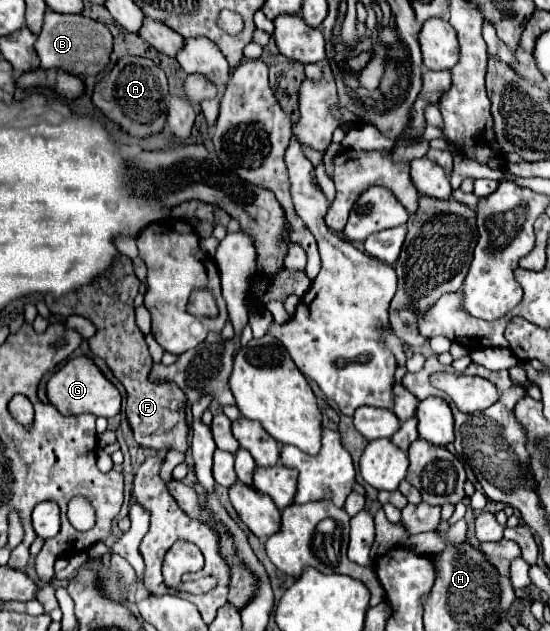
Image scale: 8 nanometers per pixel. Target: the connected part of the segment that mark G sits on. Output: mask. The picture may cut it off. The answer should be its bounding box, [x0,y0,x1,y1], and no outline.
[47,355,121,417]

